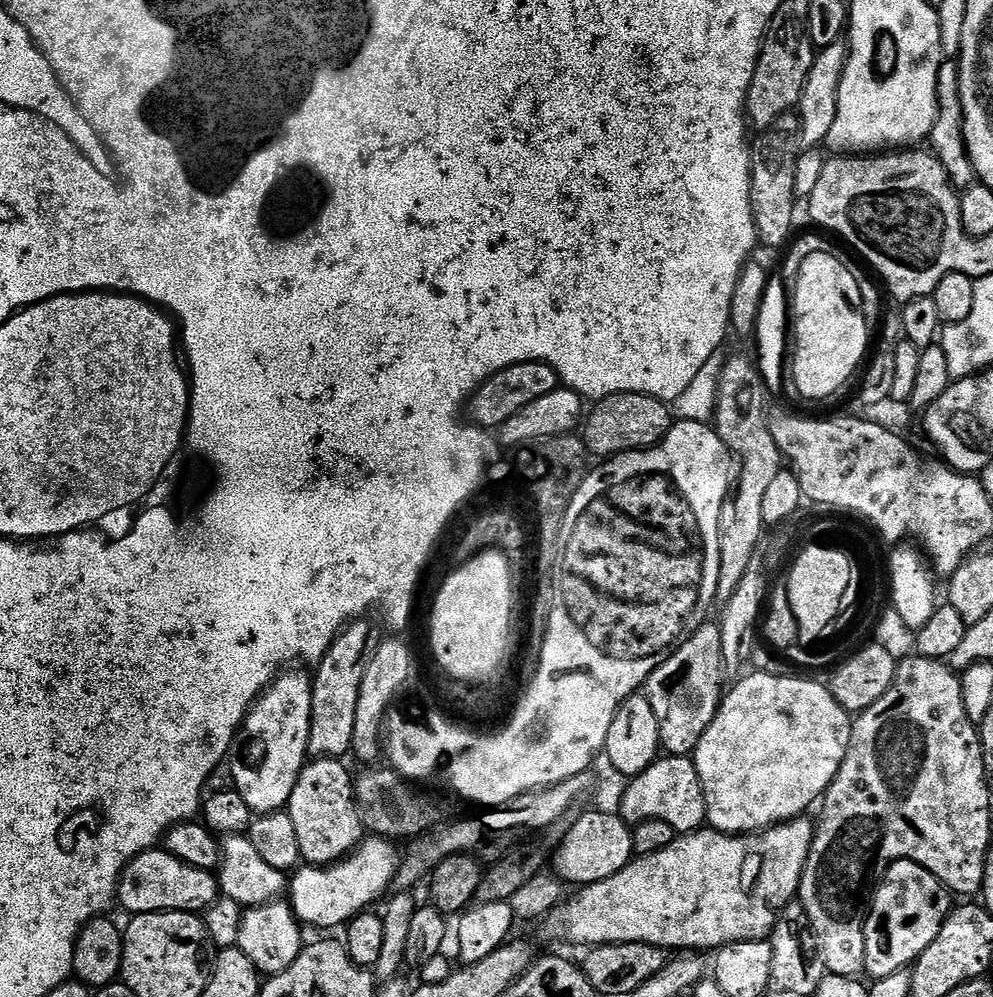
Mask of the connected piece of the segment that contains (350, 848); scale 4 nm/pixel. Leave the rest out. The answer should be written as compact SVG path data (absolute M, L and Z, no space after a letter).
M316 758L305 763L294 794L288 799L287 812L298 834L301 861L312 866L327 866L351 856L366 836L366 823L356 802L353 773L348 773L340 758Z

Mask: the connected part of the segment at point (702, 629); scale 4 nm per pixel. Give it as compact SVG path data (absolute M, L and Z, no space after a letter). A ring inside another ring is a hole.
M716 622L714 624L701 623L697 627L696 633L689 640L683 641L675 651L668 655L666 662L662 662L662 666L658 666L658 670L654 670L650 674L646 685L646 695L658 718L658 730L663 751L669 756L692 756L702 734L706 734L710 722L714 722L716 711L720 708L722 699L720 679L726 674L720 629L721 625Z

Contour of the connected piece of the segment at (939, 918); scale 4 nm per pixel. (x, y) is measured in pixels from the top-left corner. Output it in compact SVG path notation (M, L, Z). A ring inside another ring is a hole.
M895 860L876 885L864 917L864 967L873 981L903 973L938 938L954 900L939 875L912 860Z

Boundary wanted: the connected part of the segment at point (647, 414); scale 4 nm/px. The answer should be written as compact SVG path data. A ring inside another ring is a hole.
M614 392L595 401L582 424L585 449L599 458L611 458L621 452L653 448L672 428L674 417L667 403L647 392Z

